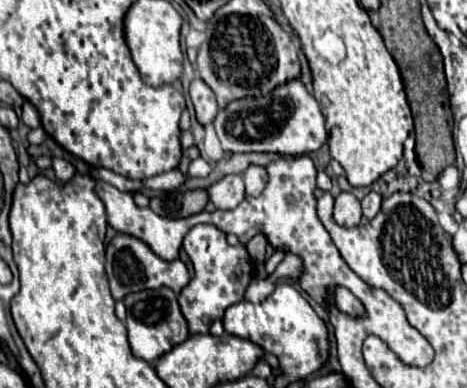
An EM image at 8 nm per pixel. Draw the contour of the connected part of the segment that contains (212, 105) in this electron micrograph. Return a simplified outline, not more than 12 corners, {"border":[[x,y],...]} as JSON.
{"border":[[203,79],[189,87],[201,125],[213,123],[219,111],[211,87]]}

